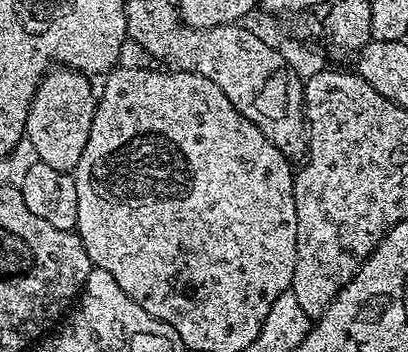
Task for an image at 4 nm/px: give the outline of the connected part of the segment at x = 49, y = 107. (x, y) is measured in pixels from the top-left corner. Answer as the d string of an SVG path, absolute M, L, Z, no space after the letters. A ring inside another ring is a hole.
M63 66L50 70L41 79L35 97L29 103L25 126L25 138L31 141L31 145L35 145L38 163L51 165L51 169L60 171L76 171L79 157L83 157L83 149L87 149L87 137L91 137L91 121L97 108L98 96L95 94L95 87L93 91L89 83L92 83L90 76L82 75L79 71L70 71L68 67Z

